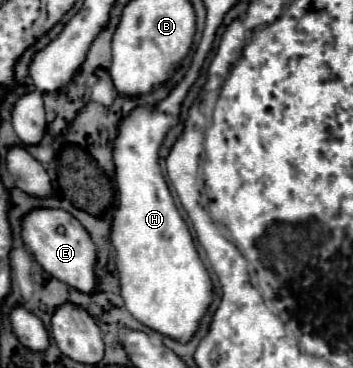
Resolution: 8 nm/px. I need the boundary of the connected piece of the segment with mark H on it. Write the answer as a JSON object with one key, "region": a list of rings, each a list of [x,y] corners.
{"region":[[[191,63],[183,79],[163,101],[155,107],[135,107],[123,117],[119,133],[113,139],[117,213],[111,219],[109,243],[115,249],[121,297],[135,319],[181,343],[193,337],[199,319],[211,303],[213,285],[161,175],[159,147],[167,129],[179,121],[181,101],[197,79],[197,73],[197,63]]]}

